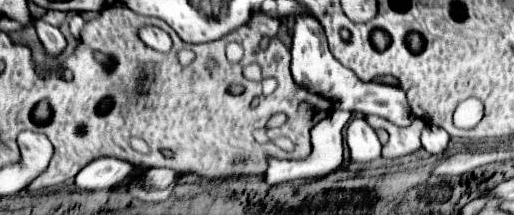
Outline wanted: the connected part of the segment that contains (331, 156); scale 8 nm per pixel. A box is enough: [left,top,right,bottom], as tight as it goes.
[265,110,351,184]

